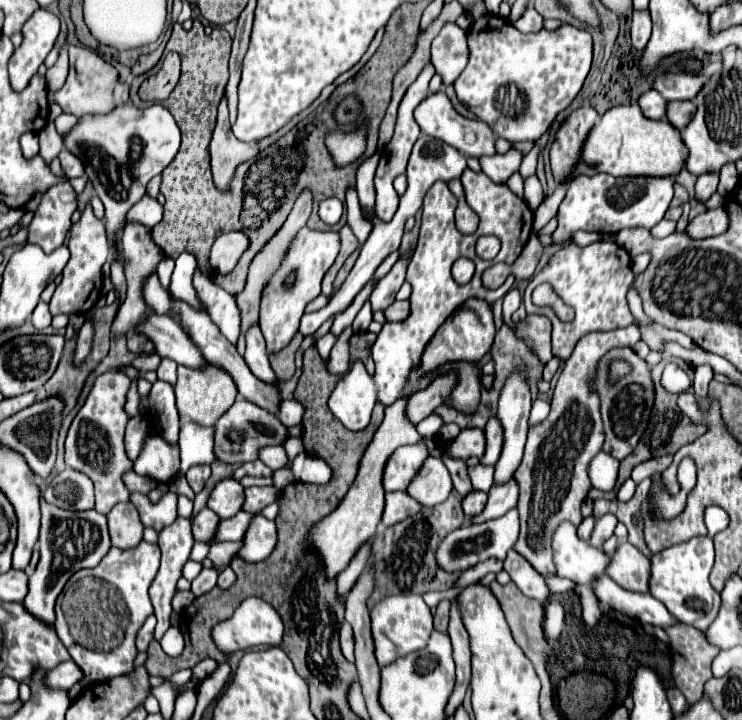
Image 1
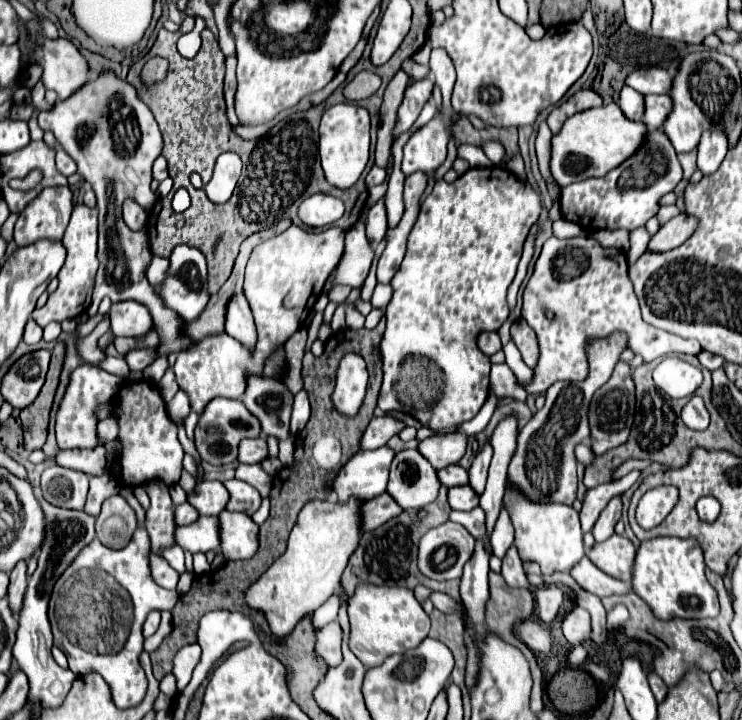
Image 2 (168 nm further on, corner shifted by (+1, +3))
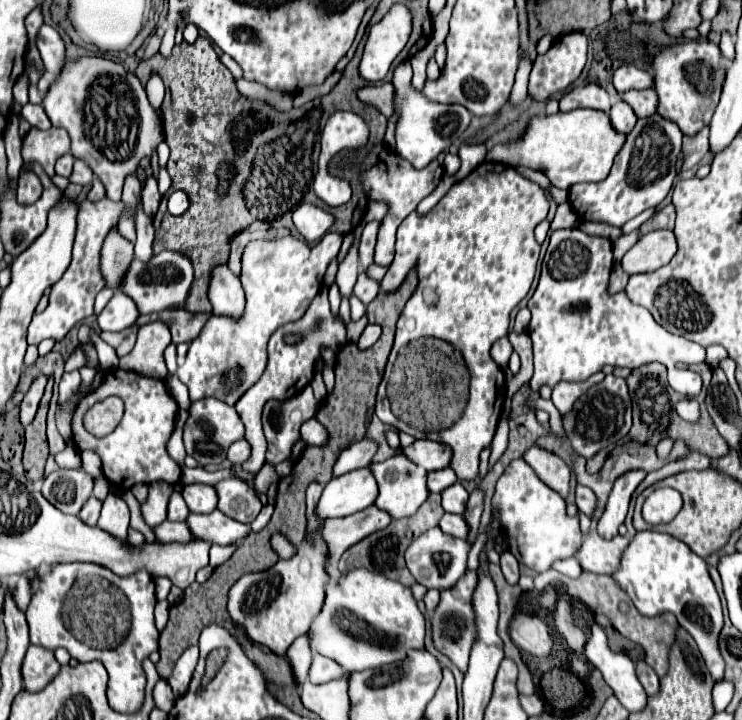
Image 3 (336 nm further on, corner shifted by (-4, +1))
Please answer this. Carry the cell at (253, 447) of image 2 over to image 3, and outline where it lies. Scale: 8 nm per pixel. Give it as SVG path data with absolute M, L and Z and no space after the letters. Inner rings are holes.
M237 440L237 442L233 442L231 448L227 450L227 460L229 460L231 464L241 464L241 462L247 460L249 454L251 454L251 446L249 446L247 442L243 442L243 440Z

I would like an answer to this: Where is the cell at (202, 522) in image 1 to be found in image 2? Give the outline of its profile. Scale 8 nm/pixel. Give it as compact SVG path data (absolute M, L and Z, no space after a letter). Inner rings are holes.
M180 504L176 506L176 524L182 526L182 524L192 524L194 520L198 518L198 514L194 512L194 508L190 508L190 504Z

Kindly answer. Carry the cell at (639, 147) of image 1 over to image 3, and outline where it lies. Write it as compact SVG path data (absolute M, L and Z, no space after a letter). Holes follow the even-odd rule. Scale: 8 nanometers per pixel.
M579 108L557 112L553 116L531 116L523 134L517 140L495 144L487 152L487 160L541 170L555 188L571 188L579 182L599 182L607 178L613 158L623 148L623 142L625 134L613 130L607 112Z

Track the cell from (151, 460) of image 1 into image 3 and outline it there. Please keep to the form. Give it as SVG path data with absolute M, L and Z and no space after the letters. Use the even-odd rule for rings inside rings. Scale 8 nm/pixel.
M115 368L105 374L101 386L91 392L85 400L79 402L75 416L73 416L73 442L75 446L83 450L93 450L99 454L101 464L103 464L103 474L105 478L119 490L129 490L135 484L151 484L157 480L177 484L181 478L181 468L179 464L167 454L165 444L173 432L175 426L175 416L177 416L177 402L171 396L165 378L151 378L143 376L131 370ZM107 396L117 396L125 404L125 414L119 426L105 438L95 438L83 428L83 414L95 404L105 400Z

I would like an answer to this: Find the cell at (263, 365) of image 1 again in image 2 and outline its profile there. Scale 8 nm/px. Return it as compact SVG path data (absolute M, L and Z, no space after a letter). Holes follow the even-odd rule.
M234 294L230 298L228 312L226 312L226 334L236 338L240 344L246 344L250 352L254 352L256 324L244 294Z

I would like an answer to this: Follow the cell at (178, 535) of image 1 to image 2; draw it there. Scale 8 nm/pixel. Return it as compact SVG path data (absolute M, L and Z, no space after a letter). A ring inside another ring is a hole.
M150 480L144 484L150 496L150 508L146 512L146 530L152 540L152 552L162 556L164 548L176 546L174 544L174 506L168 494L168 486L162 480Z

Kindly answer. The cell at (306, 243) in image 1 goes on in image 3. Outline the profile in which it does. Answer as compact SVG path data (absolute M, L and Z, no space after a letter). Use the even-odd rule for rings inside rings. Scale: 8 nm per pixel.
M325 234L317 244L309 246L293 236L281 238L281 240L253 240L245 246L243 258L241 258L241 284L245 290L245 310L241 318L227 318L227 316L211 316L207 324L203 326L201 334L191 342L191 348L187 352L187 360L177 370L177 378L189 388L189 398L201 400L201 398L217 398L221 402L227 402L229 406L235 406L235 402L261 378L265 366L267 366L267 342L269 336L283 324L299 320L315 294L319 294L323 284L323 274L327 270L327 264L337 256L341 248L341 234Z

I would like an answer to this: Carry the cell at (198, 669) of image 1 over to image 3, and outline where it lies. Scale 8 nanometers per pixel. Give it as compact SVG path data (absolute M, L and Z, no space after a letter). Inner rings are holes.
M189 646L181 654L181 658L177 660L177 664L175 664L175 668L173 668L173 672L171 672L169 680L167 680L171 684L171 688L173 688L175 698L179 698L179 696L183 696L187 692L187 686L191 682L193 670L197 666L197 656L199 656L199 648L197 646Z

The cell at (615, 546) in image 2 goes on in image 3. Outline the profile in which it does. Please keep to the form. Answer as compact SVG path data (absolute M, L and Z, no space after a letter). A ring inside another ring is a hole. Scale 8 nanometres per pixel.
M595 528L583 534L583 544L577 550L575 558L579 560L581 568L593 574L613 574L619 568L621 554L627 548L629 540L625 536L615 536L605 540L597 534Z

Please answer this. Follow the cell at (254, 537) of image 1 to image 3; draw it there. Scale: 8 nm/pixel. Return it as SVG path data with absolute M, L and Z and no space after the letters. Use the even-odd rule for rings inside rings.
M213 510L211 514L189 514L187 526L195 538L213 542L213 544L241 544L243 538L251 532L249 526L241 522L233 522L233 518L227 518L223 512Z

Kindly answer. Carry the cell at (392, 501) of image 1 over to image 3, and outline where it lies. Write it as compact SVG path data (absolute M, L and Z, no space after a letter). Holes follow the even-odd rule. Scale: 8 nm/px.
M369 506L367 510L345 516L345 518L325 520L321 538L323 538L323 542L327 542L329 562L337 564L337 560L349 546L357 544L359 540L363 540L365 536L369 536L377 530L387 528L389 522L391 522L391 516L383 510L379 510L377 506Z

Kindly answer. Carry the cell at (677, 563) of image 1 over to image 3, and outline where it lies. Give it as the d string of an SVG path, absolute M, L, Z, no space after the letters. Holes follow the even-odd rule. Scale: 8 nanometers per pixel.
M643 530L631 538L629 546L623 552L619 570L613 574L613 578L617 586L627 592L627 596L643 616L673 612L677 616L677 622L683 628L687 628L689 634L695 638L701 656L713 676L713 682L723 680L725 662L723 656L719 654L719 644L717 644L723 628L723 612L719 594L707 572L707 564L703 558L693 554L681 540L669 534ZM623 566L637 566L637 570L631 568L623 578Z

